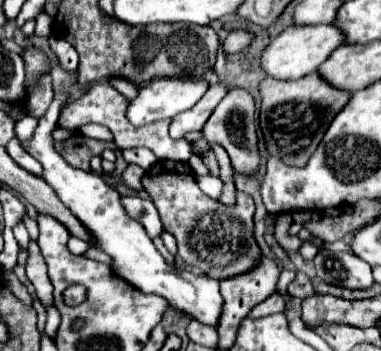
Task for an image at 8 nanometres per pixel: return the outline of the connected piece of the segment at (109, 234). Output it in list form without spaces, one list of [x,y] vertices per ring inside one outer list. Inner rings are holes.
[[[54,92],[52,104],[48,112],[38,120],[38,128],[34,130],[34,136],[22,144],[26,152],[44,166],[42,178],[56,190],[58,198],[72,210],[72,214],[90,230],[90,234],[98,242],[96,246],[114,258],[116,274],[120,274],[126,282],[130,282],[144,294],[158,294],[166,298],[172,308],[192,316],[198,322],[208,322],[216,326],[218,318],[222,316],[222,304],[224,304],[218,280],[206,274],[194,274],[188,268],[166,264],[162,254],[148,238],[146,230],[142,230],[138,222],[130,222],[130,218],[126,218],[126,212],[122,210],[122,204],[120,204],[120,194],[114,188],[110,188],[98,174],[84,172],[66,164],[64,158],[54,148],[52,132],[56,128],[60,108],[66,104],[66,100],[68,100],[66,92]]]

